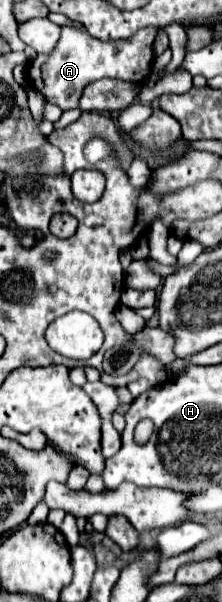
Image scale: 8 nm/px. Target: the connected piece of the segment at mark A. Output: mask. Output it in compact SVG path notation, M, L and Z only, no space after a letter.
M62 25L60 41L56 49L44 57L42 63L42 93L48 97L50 103L66 109L76 109L82 97L82 91L92 81L110 77L122 81L136 81L140 83L144 77L150 75L154 51L152 43L156 37L156 29L140 29L130 39L124 41L100 41L92 37L88 31Z

